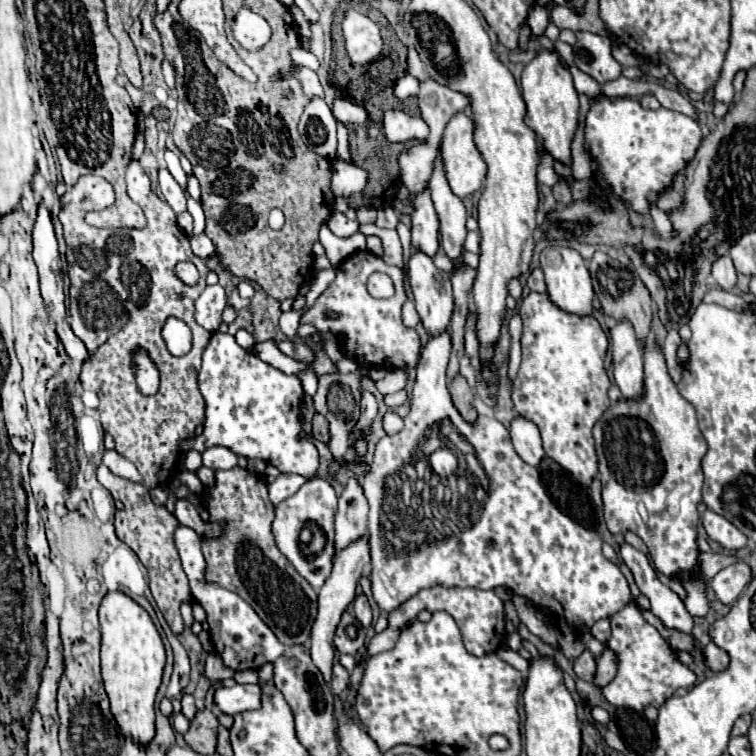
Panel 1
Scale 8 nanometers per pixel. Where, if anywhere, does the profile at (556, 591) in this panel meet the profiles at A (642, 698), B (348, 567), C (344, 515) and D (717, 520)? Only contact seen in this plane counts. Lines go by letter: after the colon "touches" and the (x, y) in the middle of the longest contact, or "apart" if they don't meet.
A: touches (620, 608)
B: touches (369, 554)
C: touches (368, 507)
D: apart

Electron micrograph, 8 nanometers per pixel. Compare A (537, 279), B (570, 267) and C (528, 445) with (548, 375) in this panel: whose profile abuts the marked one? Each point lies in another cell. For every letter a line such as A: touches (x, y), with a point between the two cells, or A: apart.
A: touches (538, 292)
B: touches (562, 310)
C: touches (538, 429)

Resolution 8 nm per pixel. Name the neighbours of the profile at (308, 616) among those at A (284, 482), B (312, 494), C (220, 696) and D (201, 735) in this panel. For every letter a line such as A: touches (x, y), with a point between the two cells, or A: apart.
A: touches (269, 497)
B: touches (285, 555)
C: apart
D: apart

